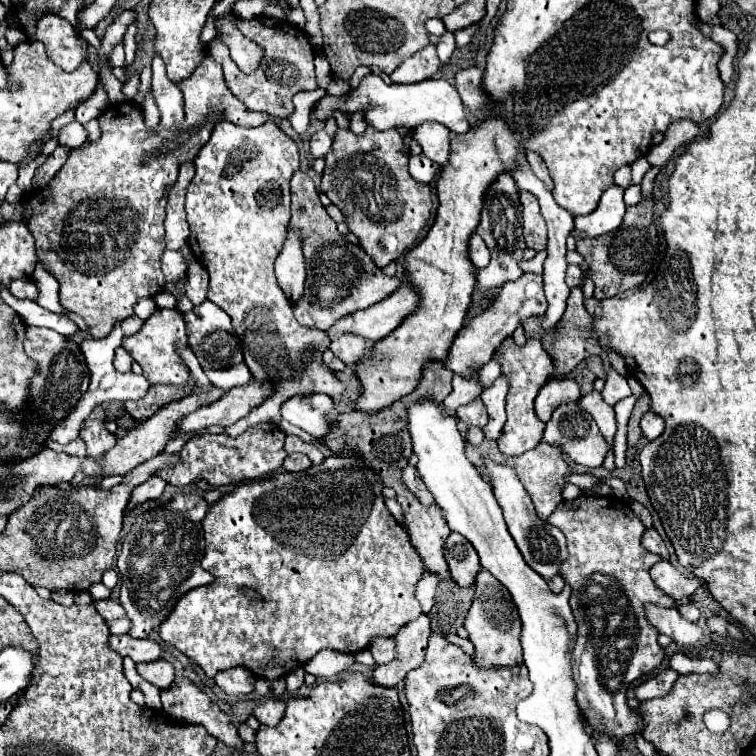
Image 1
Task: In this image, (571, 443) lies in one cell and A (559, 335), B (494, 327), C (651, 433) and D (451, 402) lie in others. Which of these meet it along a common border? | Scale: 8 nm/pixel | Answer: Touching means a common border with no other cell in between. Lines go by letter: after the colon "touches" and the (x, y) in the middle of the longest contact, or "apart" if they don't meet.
A: apart
B: apart
C: apart
D: apart

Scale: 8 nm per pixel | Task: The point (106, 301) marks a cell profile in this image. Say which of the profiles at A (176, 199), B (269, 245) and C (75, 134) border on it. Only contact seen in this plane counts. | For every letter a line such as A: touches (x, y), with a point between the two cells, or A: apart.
A: touches (166, 200)
B: touches (231, 122)
C: touches (78, 146)

